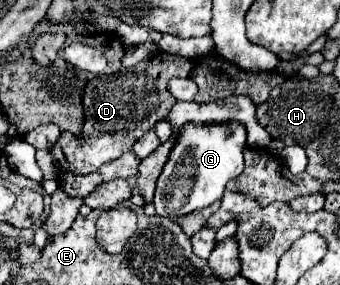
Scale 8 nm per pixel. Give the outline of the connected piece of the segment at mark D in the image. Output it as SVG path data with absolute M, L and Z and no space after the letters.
M158 53L144 59L132 69L120 69L114 75L100 75L92 79L84 89L86 125L82 129L82 145L72 133L62 133L52 153L64 171L86 175L98 171L100 165L118 159L146 133L150 127L166 117L176 99L168 93L168 81L174 77L188 77L190 61L178 55Z

